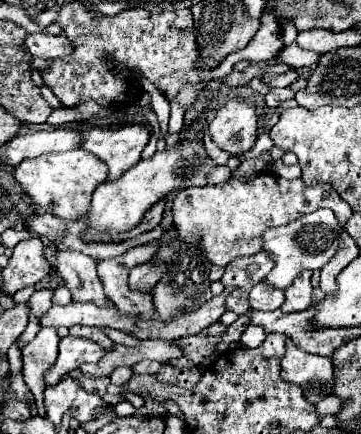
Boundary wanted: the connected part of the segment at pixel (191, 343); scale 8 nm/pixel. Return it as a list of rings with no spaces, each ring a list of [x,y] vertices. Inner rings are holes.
[[[213,323],[211,327],[205,327],[197,335],[187,335],[179,339],[179,345],[183,345],[183,357],[179,361],[169,361],[169,365],[177,369],[191,369],[197,367],[203,357],[215,355],[215,345],[219,343],[221,333],[225,331],[225,325]]]

